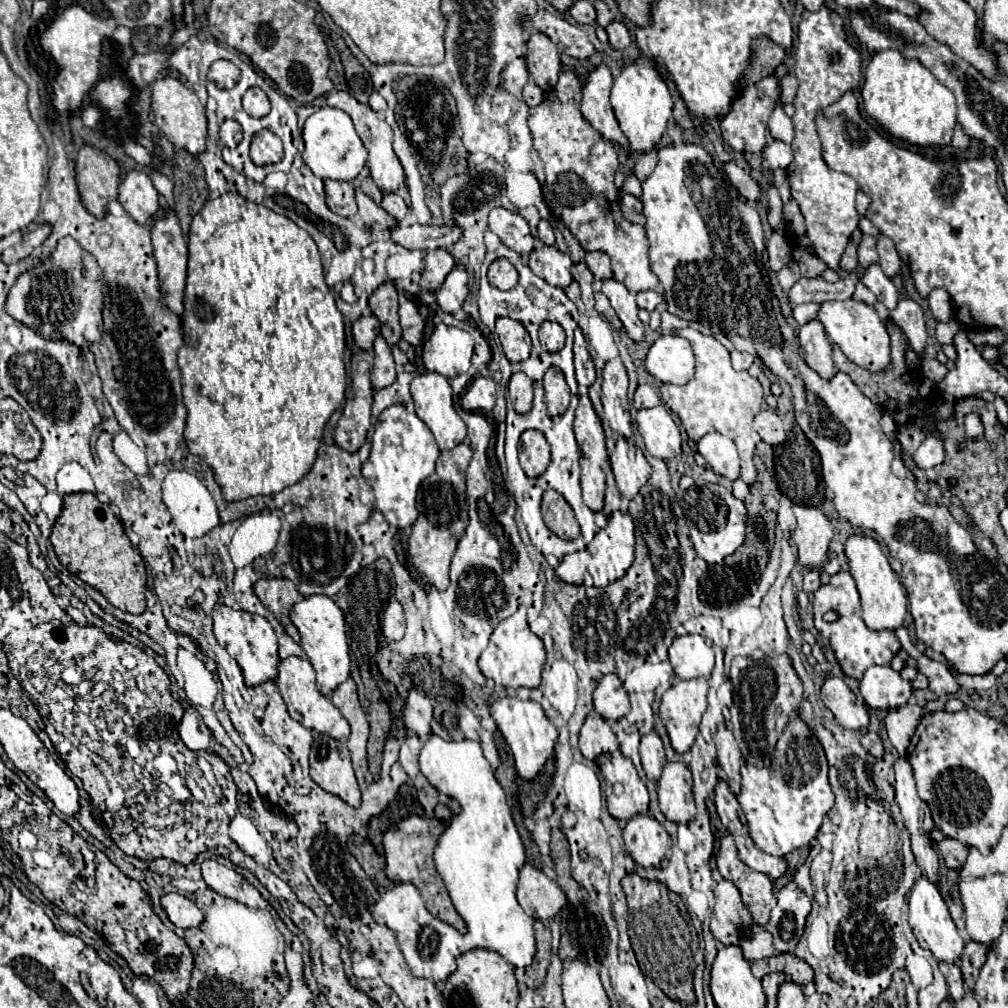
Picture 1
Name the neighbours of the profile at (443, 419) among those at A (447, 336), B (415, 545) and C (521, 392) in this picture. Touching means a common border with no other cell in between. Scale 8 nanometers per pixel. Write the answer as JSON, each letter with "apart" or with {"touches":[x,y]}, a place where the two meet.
{"A":{"touches":[437,372]},"B":{"touches":[453,447]},"C":"apart"}

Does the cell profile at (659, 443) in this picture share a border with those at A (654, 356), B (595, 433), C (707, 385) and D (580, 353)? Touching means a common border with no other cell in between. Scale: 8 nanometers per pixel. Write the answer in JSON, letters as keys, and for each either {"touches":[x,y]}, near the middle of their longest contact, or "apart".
{"A":"apart","B":"apart","C":{"touches":[671,413]},"D":"apart"}

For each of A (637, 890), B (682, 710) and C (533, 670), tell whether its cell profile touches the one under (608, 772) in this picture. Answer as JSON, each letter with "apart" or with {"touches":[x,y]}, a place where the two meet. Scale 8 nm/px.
{"A":"apart","B":"apart","C":"apart"}

